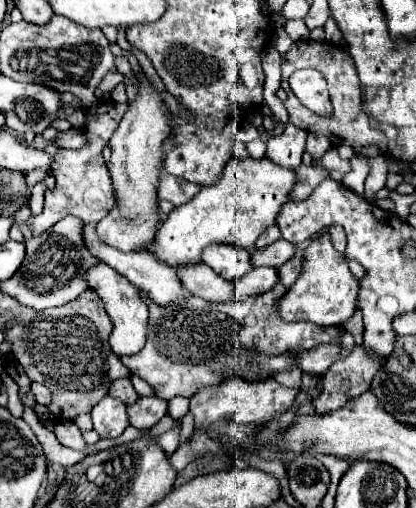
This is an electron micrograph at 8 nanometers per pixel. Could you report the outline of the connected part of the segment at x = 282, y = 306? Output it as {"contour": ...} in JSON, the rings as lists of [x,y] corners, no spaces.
{"contour":[[[321,233],[321,237],[313,239],[305,247],[303,267],[297,281],[289,287],[285,297],[277,301],[277,313],[283,321],[311,321],[325,327],[339,327],[347,321],[357,307],[357,289],[359,283],[351,275],[345,257],[333,247],[329,233]]]}

